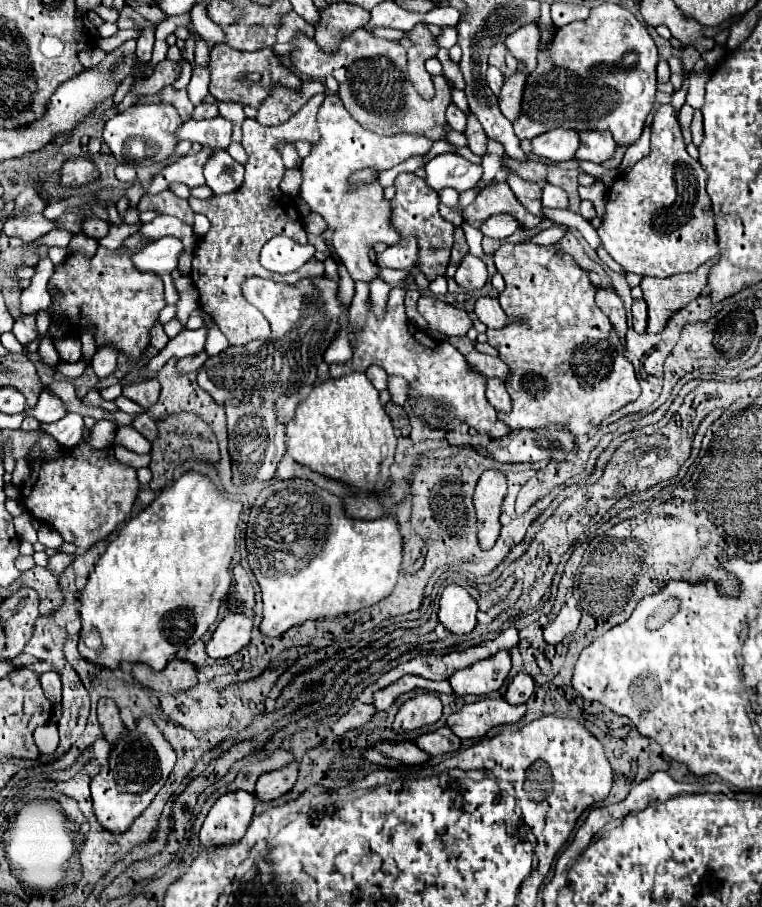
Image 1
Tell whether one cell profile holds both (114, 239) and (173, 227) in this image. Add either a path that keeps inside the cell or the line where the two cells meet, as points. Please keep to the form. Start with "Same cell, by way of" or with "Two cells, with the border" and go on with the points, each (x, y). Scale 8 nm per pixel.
Two cells, with the border (123, 246), (123, 242), (127, 238), (129, 238), (129, 236), (133, 236), (135, 232), (139, 232), (139, 228), (141, 228), (143, 224)

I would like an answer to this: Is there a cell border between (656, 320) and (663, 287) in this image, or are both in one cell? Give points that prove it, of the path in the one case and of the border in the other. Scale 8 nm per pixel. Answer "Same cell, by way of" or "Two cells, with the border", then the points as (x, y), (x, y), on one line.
Same cell, by way of (655, 304)

